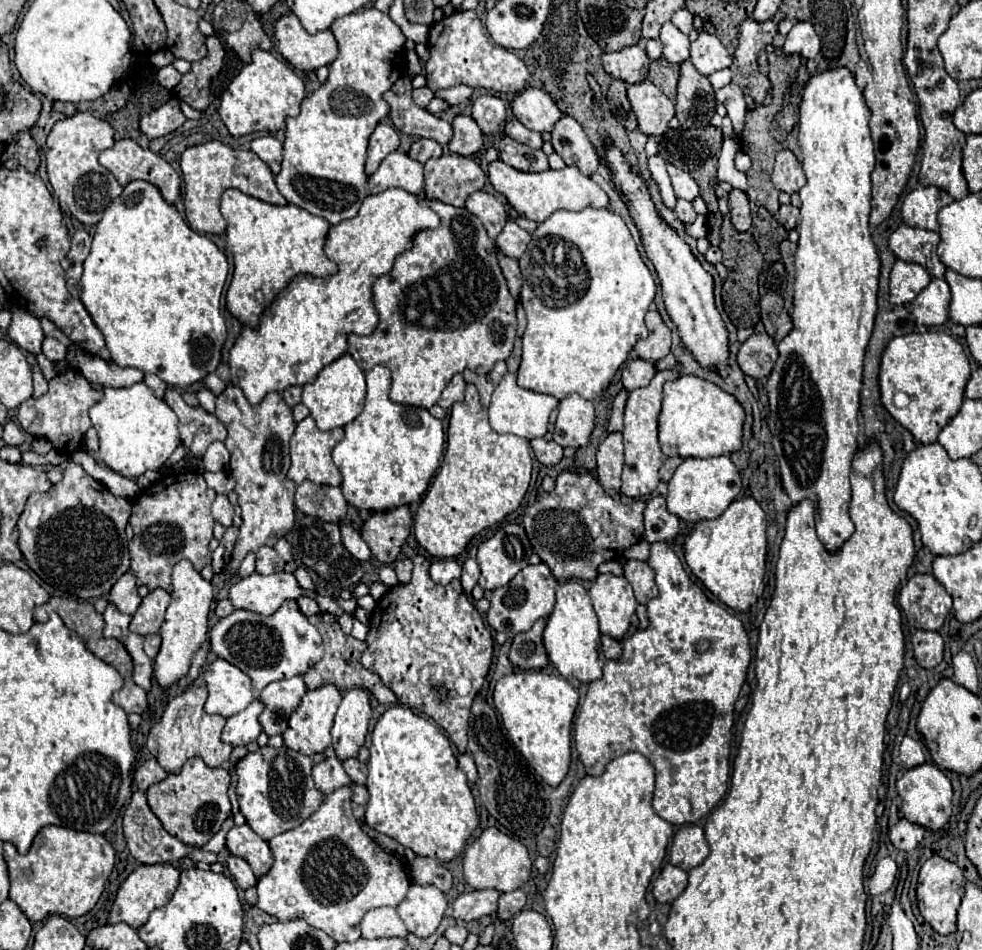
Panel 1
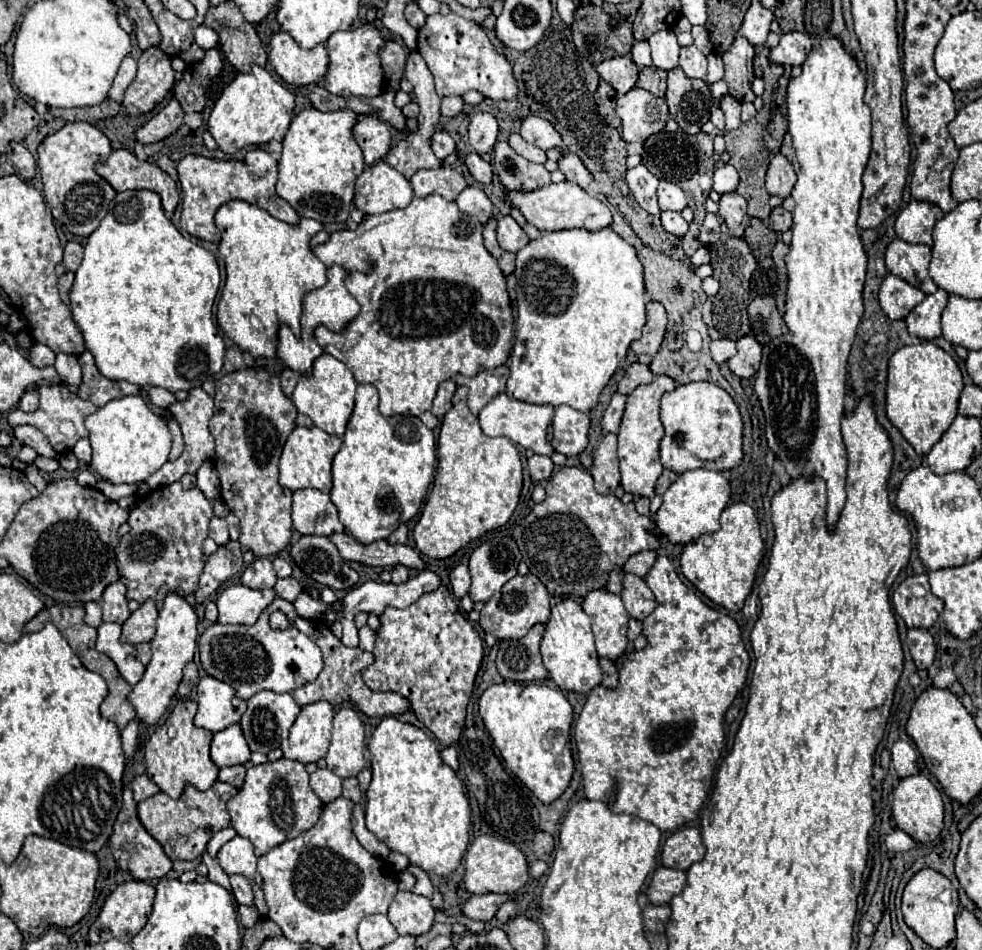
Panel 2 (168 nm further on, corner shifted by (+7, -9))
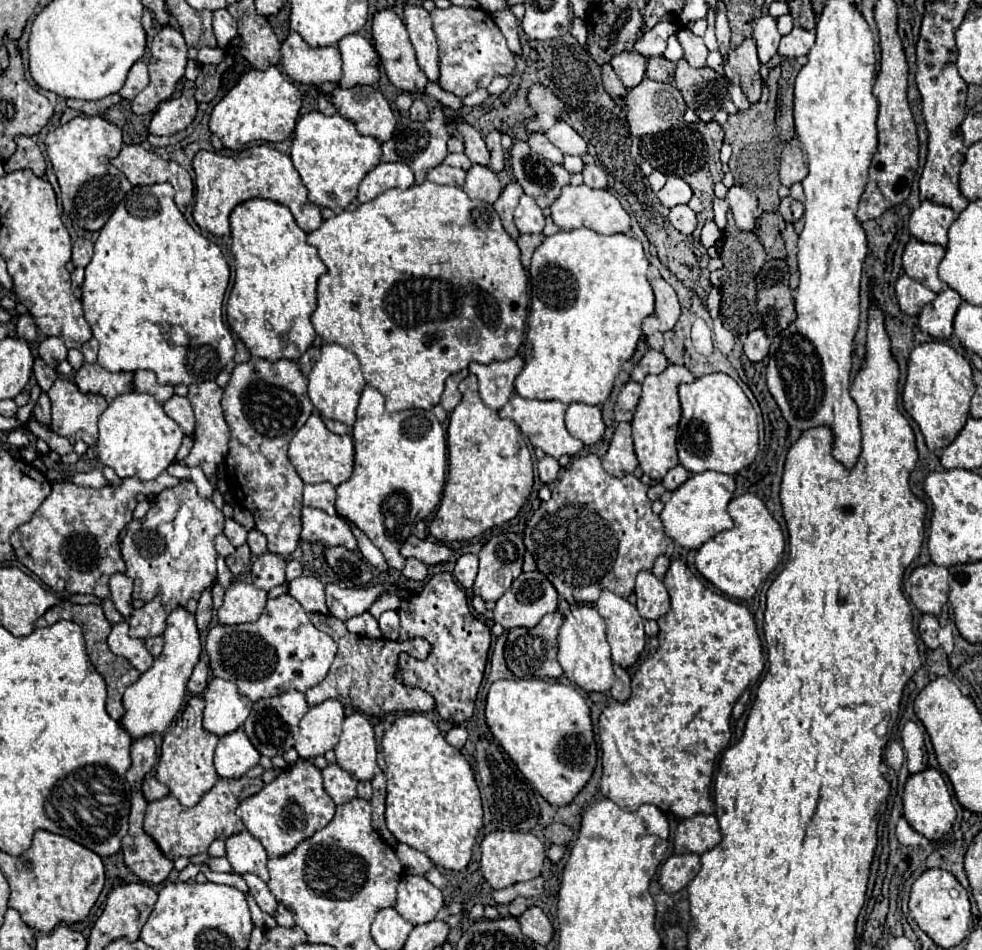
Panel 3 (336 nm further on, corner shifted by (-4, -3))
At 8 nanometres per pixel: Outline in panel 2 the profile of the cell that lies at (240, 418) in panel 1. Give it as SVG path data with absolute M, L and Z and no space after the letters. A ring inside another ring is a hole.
M241 368L225 374L217 382L215 410L209 430L215 438L213 464L219 470L221 498L229 510L241 520L241 548L253 550L257 556L277 556L291 540L291 490L279 486L279 456L281 446L295 428L297 408L281 390L279 376Z

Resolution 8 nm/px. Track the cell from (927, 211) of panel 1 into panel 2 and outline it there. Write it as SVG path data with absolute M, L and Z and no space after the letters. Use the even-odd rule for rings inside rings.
M911 200L907 208L903 208L895 220L895 232L901 240L911 244L933 246L933 226L943 216L941 208L929 202Z

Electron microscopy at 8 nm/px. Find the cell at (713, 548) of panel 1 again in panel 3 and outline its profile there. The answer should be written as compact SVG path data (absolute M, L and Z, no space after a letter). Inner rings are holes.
M742 494L732 498L728 504L728 514L734 520L734 528L712 536L696 552L698 572L712 582L720 592L730 598L750 600L768 574L778 566L784 554L784 534L780 524L772 518L764 502L754 494Z

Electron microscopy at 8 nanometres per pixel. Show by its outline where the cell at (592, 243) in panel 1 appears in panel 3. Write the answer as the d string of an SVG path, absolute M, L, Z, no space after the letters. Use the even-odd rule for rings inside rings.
M578 228L578 230L570 230L570 232L564 232L560 230L558 234L554 236L548 236L542 240L542 244L534 250L534 256L532 256L532 264L530 264L530 314L528 314L528 356L526 356L526 364L524 364L524 370L520 372L520 376L516 378L514 386L516 386L516 392L522 396L522 398L538 398L538 400L560 400L564 404L572 404L572 402L584 402L584 404L594 404L594 406L600 406L608 400L610 392L612 392L612 386L614 386L614 380L622 368L622 364L632 358L632 354L636 352L636 344L638 344L638 338L642 336L642 320L648 318L652 312L654 312L654 292L652 292L652 286L646 278L646 272L648 272L648 258L642 250L642 244L632 238L630 234L610 234L610 236L604 236L604 234L598 234L590 228Z

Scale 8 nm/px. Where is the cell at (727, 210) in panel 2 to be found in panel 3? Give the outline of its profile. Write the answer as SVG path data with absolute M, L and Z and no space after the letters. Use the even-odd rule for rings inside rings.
M734 184L734 186L728 190L726 200L728 200L730 210L732 210L732 214L734 214L736 226L738 226L740 230L754 230L756 216L758 216L758 200L754 198L754 194L748 192L746 188Z

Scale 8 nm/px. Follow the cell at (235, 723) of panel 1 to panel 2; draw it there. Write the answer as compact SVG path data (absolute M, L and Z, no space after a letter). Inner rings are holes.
M233 724L231 728L225 728L223 732L217 732L213 736L211 760L215 762L217 768L245 764L249 758L251 758L251 750L247 748L247 742L239 724Z

